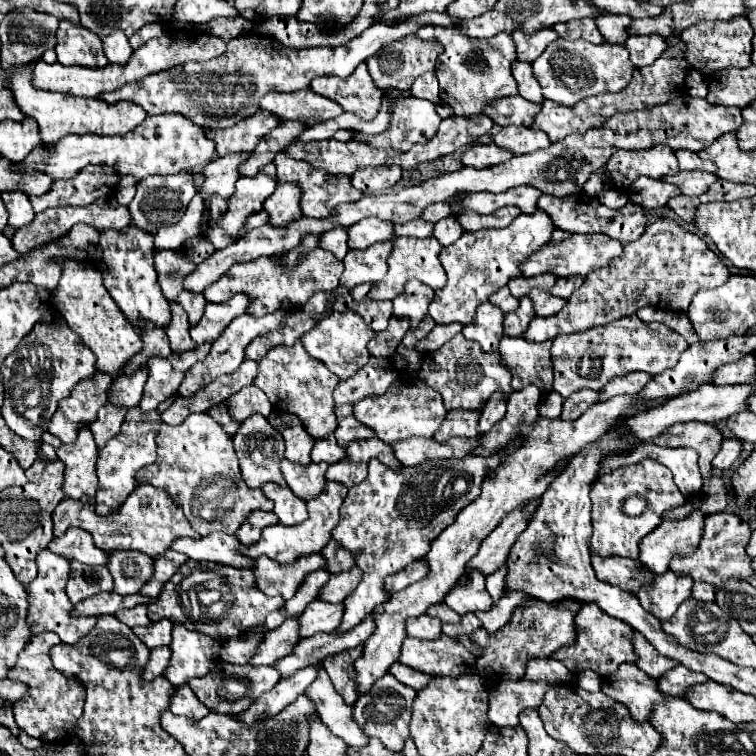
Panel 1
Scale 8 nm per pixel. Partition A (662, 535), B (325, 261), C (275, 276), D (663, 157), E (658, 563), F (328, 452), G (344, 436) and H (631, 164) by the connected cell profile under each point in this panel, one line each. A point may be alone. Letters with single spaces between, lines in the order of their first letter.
A E
B C
D H
F
G

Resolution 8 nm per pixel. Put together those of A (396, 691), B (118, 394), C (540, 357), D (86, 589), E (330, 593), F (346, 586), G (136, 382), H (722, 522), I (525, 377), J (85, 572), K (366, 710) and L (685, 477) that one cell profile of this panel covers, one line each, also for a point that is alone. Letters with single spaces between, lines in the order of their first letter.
A K
B G
C I
D J
E F
H
L

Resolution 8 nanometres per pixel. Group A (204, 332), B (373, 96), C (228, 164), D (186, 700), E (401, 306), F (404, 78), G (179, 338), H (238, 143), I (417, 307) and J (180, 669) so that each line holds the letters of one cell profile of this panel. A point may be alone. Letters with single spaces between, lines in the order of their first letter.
A
B
C
D
E I
F
G
H
J

